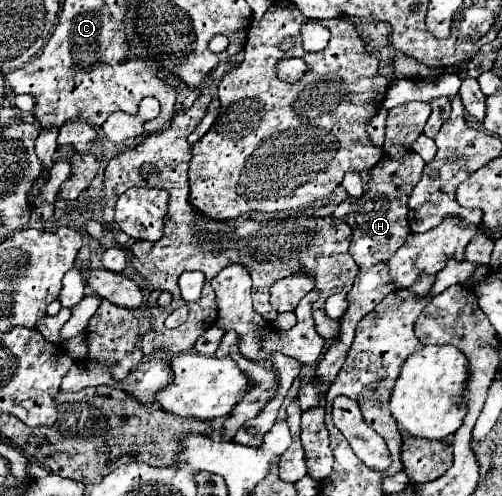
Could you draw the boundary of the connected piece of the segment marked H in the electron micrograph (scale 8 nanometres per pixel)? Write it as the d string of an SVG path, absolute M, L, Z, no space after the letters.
M408 151L400 159L390 159L382 157L374 169L370 169L370 181L366 185L366 191L362 197L354 199L350 205L350 211L346 215L346 223L354 229L352 231L352 243L350 243L350 255L360 267L358 277L354 279L354 287L348 293L348 311L340 319L340 335L338 339L332 341L330 349L322 355L316 367L316 379L322 381L322 391L328 389L328 385L334 381L338 375L338 369L344 365L344 357L352 345L354 339L354 329L356 323L368 315L390 291L394 291L394 279L388 271L388 261L390 257L398 251L398 247L404 245L406 237L410 235L410 225L408 225L408 197L416 183L422 177L424 161L418 153Z

